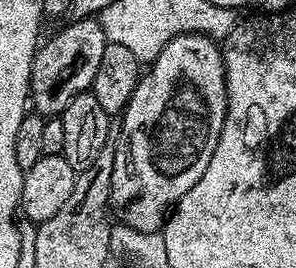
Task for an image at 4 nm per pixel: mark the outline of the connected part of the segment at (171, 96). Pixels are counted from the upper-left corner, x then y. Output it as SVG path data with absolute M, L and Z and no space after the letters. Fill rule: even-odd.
M185 32L171 38L167 46L148 65L149 73L142 75L120 117L121 136L115 142L115 162L111 170L112 211L122 224L139 232L155 232L164 225L167 213L178 204L203 178L211 154L219 142L227 114L227 86L225 85L225 58L223 48L210 36L199 32Z

